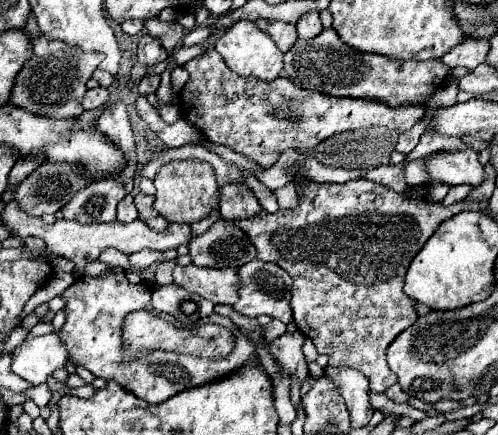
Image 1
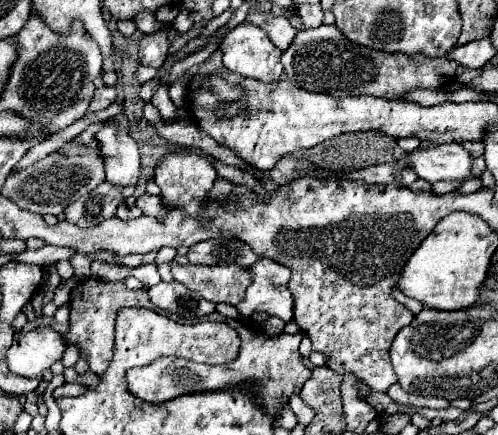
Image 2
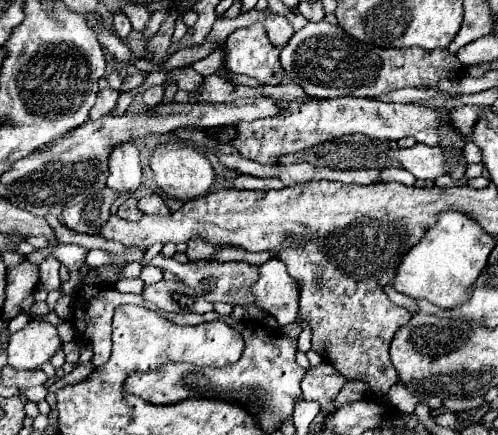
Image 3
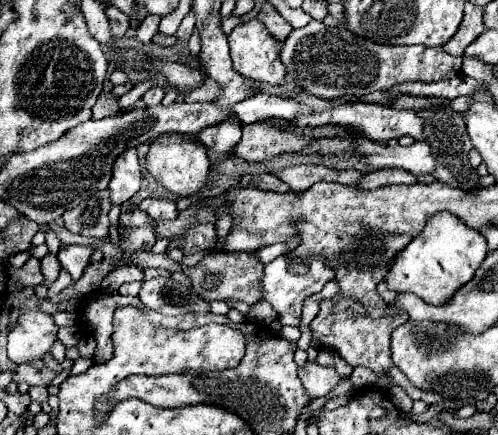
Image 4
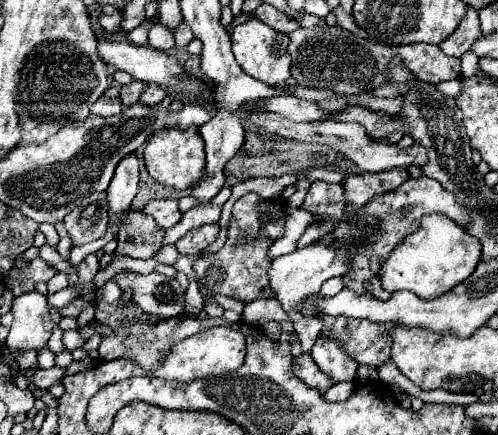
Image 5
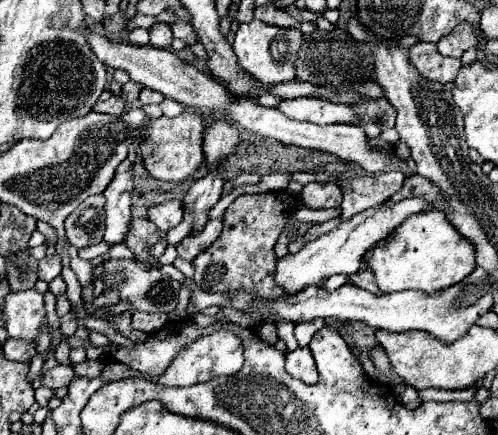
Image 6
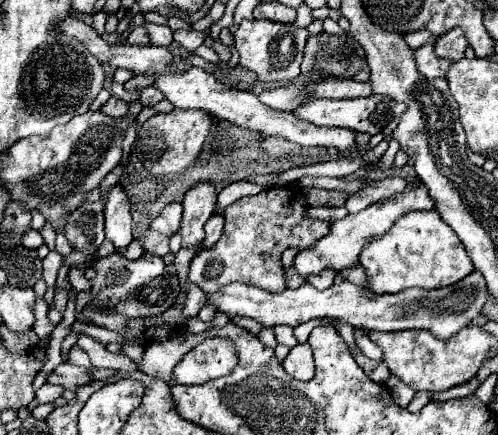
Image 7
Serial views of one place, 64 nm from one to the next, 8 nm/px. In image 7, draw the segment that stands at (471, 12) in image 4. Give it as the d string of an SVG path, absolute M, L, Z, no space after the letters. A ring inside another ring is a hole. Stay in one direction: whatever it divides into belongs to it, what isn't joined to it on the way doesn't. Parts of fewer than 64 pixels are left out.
M452 28L448 34L440 36L436 42L436 56L448 58L448 60L462 60L464 50L468 48L468 40L464 36L462 28Z

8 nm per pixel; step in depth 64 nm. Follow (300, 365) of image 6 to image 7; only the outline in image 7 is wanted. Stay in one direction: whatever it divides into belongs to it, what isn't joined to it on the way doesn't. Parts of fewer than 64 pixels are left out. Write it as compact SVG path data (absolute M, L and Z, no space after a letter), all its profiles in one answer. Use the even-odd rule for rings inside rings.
M298 344L290 350L290 354L282 362L284 370L302 382L308 382L314 378L314 358L310 344Z

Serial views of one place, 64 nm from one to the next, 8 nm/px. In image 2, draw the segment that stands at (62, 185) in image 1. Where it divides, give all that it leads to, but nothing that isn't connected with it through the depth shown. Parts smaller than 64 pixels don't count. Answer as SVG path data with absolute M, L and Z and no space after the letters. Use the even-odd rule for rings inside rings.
M92 124L88 126L80 136L76 136L72 142L64 144L64 150L70 156L60 154L60 150L48 154L44 160L36 162L34 166L20 170L20 172L12 172L4 184L4 196L14 200L20 208L30 210L34 214L54 214L58 216L68 204L72 204L72 200L76 200L76 196L82 196L84 192L90 192L92 188L96 188L96 184L100 184L104 180L104 160L100 156L96 156L96 152L88 152L88 148L78 146L78 144L90 144L94 148L98 148L98 140L96 140L96 128L100 124Z

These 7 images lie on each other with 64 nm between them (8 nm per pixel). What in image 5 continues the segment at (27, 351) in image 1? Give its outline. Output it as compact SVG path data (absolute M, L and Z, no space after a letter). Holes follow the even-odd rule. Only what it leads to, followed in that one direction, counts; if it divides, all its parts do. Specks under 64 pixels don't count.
M38 292L22 294L14 298L12 310L14 322L10 326L10 334L6 338L6 346L10 352L26 352L36 350L40 352L50 336L52 336L52 316L48 312L46 296Z

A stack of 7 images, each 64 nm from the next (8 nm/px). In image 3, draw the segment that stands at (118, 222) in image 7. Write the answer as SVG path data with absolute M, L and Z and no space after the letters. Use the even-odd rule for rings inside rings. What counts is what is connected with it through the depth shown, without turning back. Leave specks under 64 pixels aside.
M120 142L110 148L108 186L118 192L134 192L140 186L142 170L134 142Z

